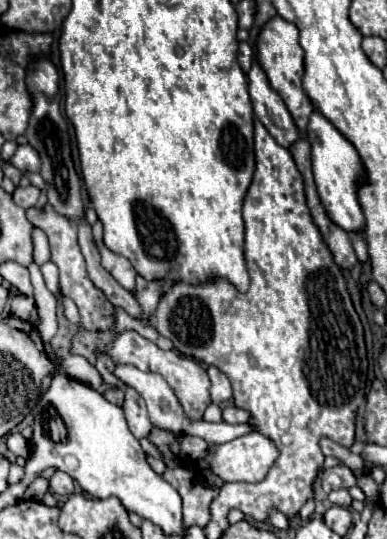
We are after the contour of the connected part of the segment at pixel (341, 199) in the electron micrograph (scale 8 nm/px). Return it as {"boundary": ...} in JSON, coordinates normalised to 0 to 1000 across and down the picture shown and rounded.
{"boundary":[[[819,204],[804,208],[793,230],[793,260],[804,267],[804,304],[814,323],[819,356],[850,404],[886,427],[938,427],[938,393],[922,375],[922,334],[938,327],[938,308],[917,271]]]}

